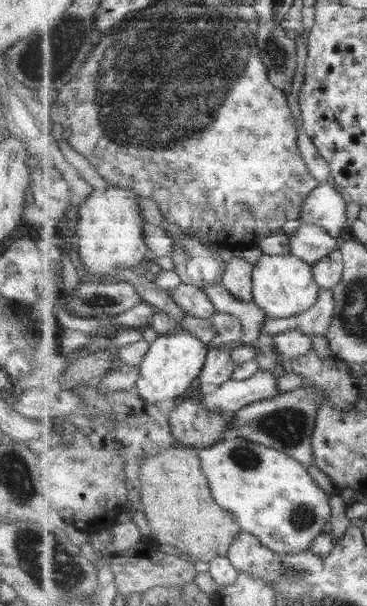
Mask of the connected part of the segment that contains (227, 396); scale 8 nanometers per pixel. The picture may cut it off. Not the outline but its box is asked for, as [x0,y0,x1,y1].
[200,370,283,413]

